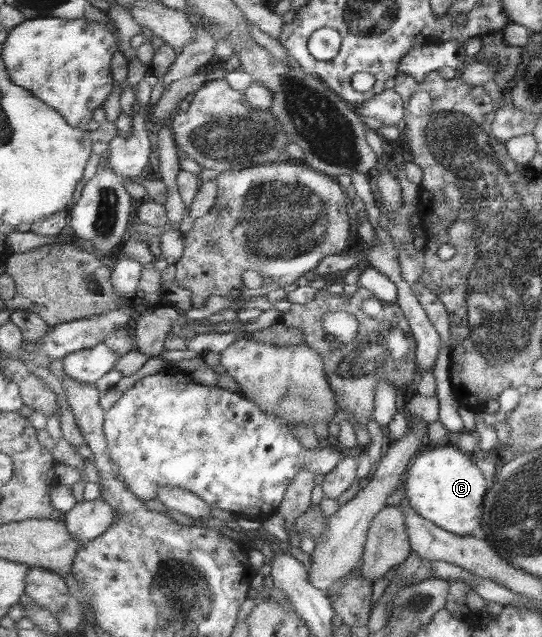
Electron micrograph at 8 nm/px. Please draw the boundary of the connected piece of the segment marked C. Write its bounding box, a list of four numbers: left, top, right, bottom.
[403,443,490,537]

